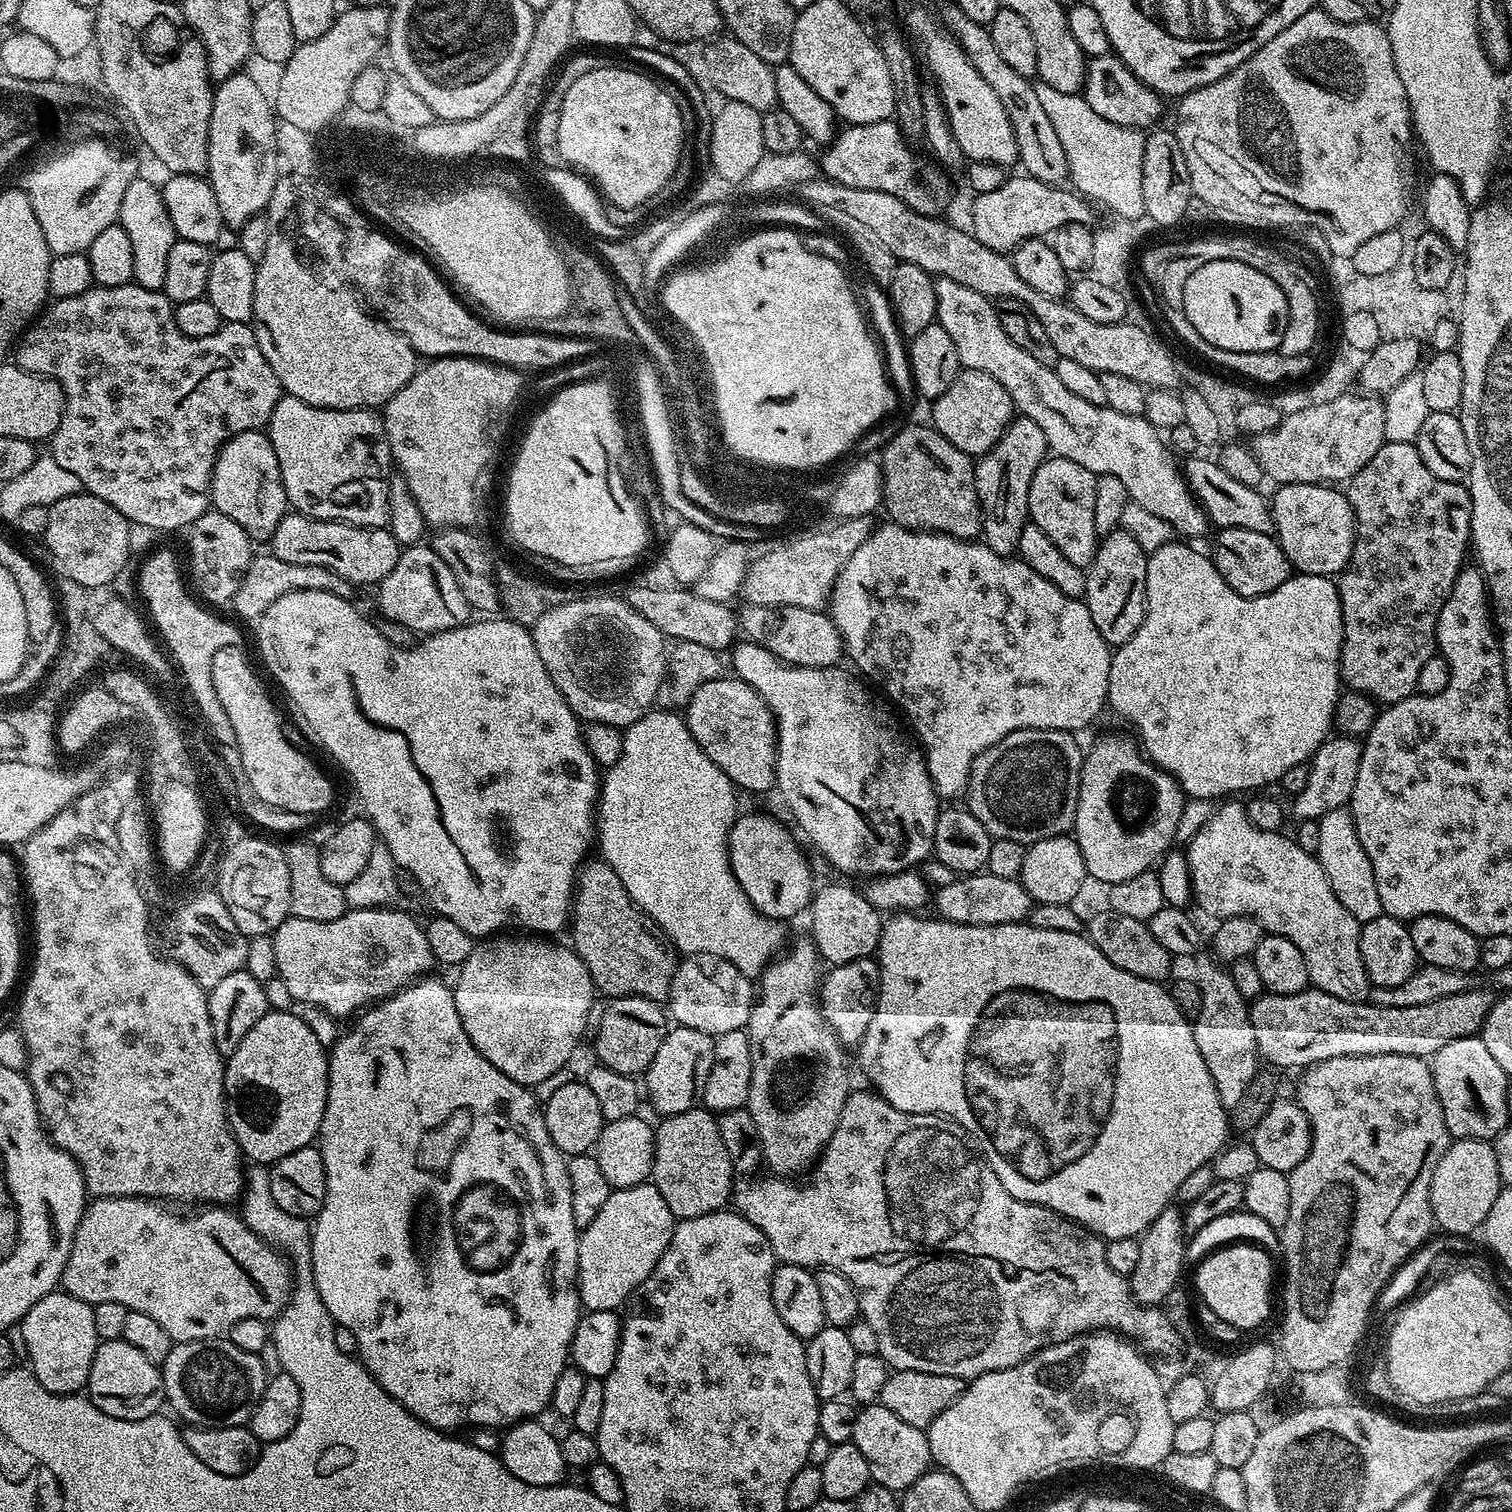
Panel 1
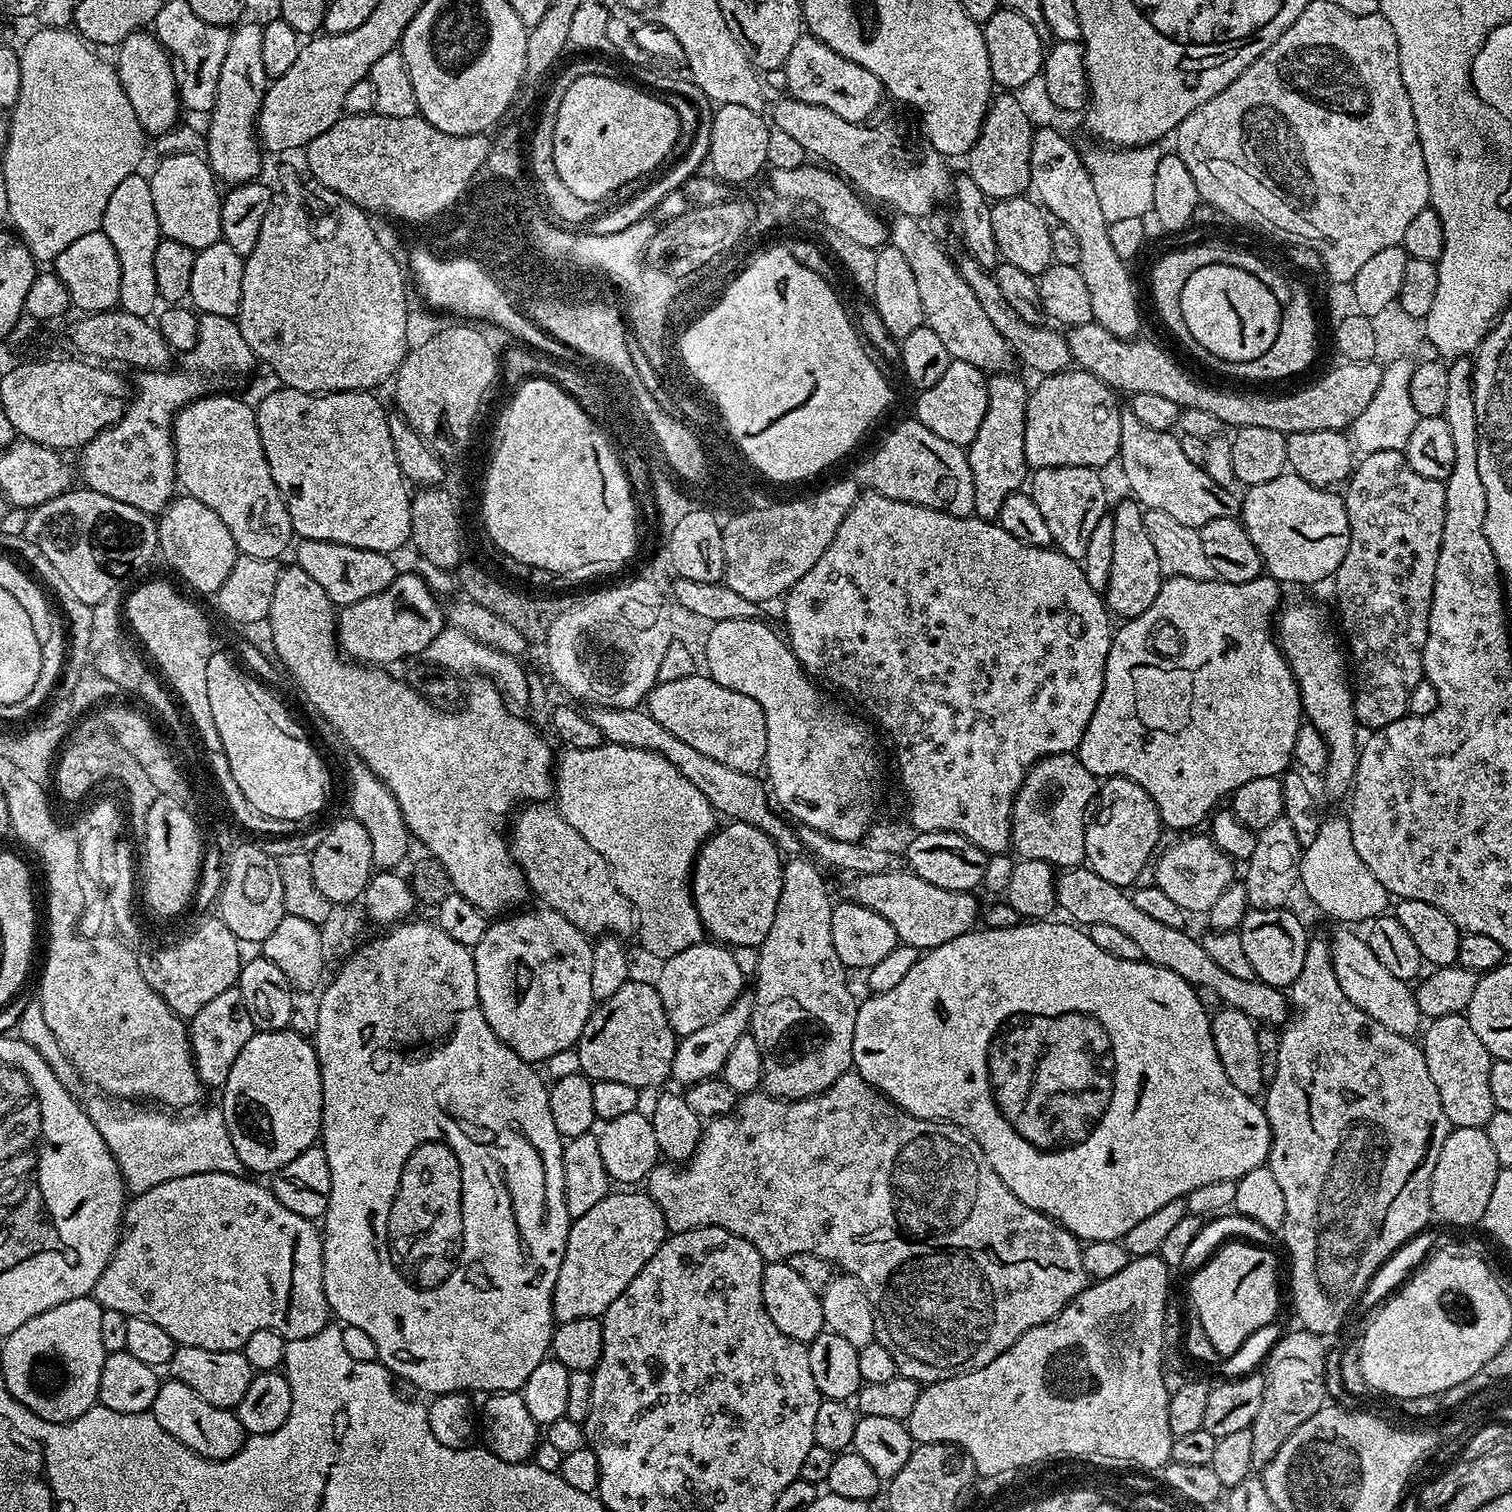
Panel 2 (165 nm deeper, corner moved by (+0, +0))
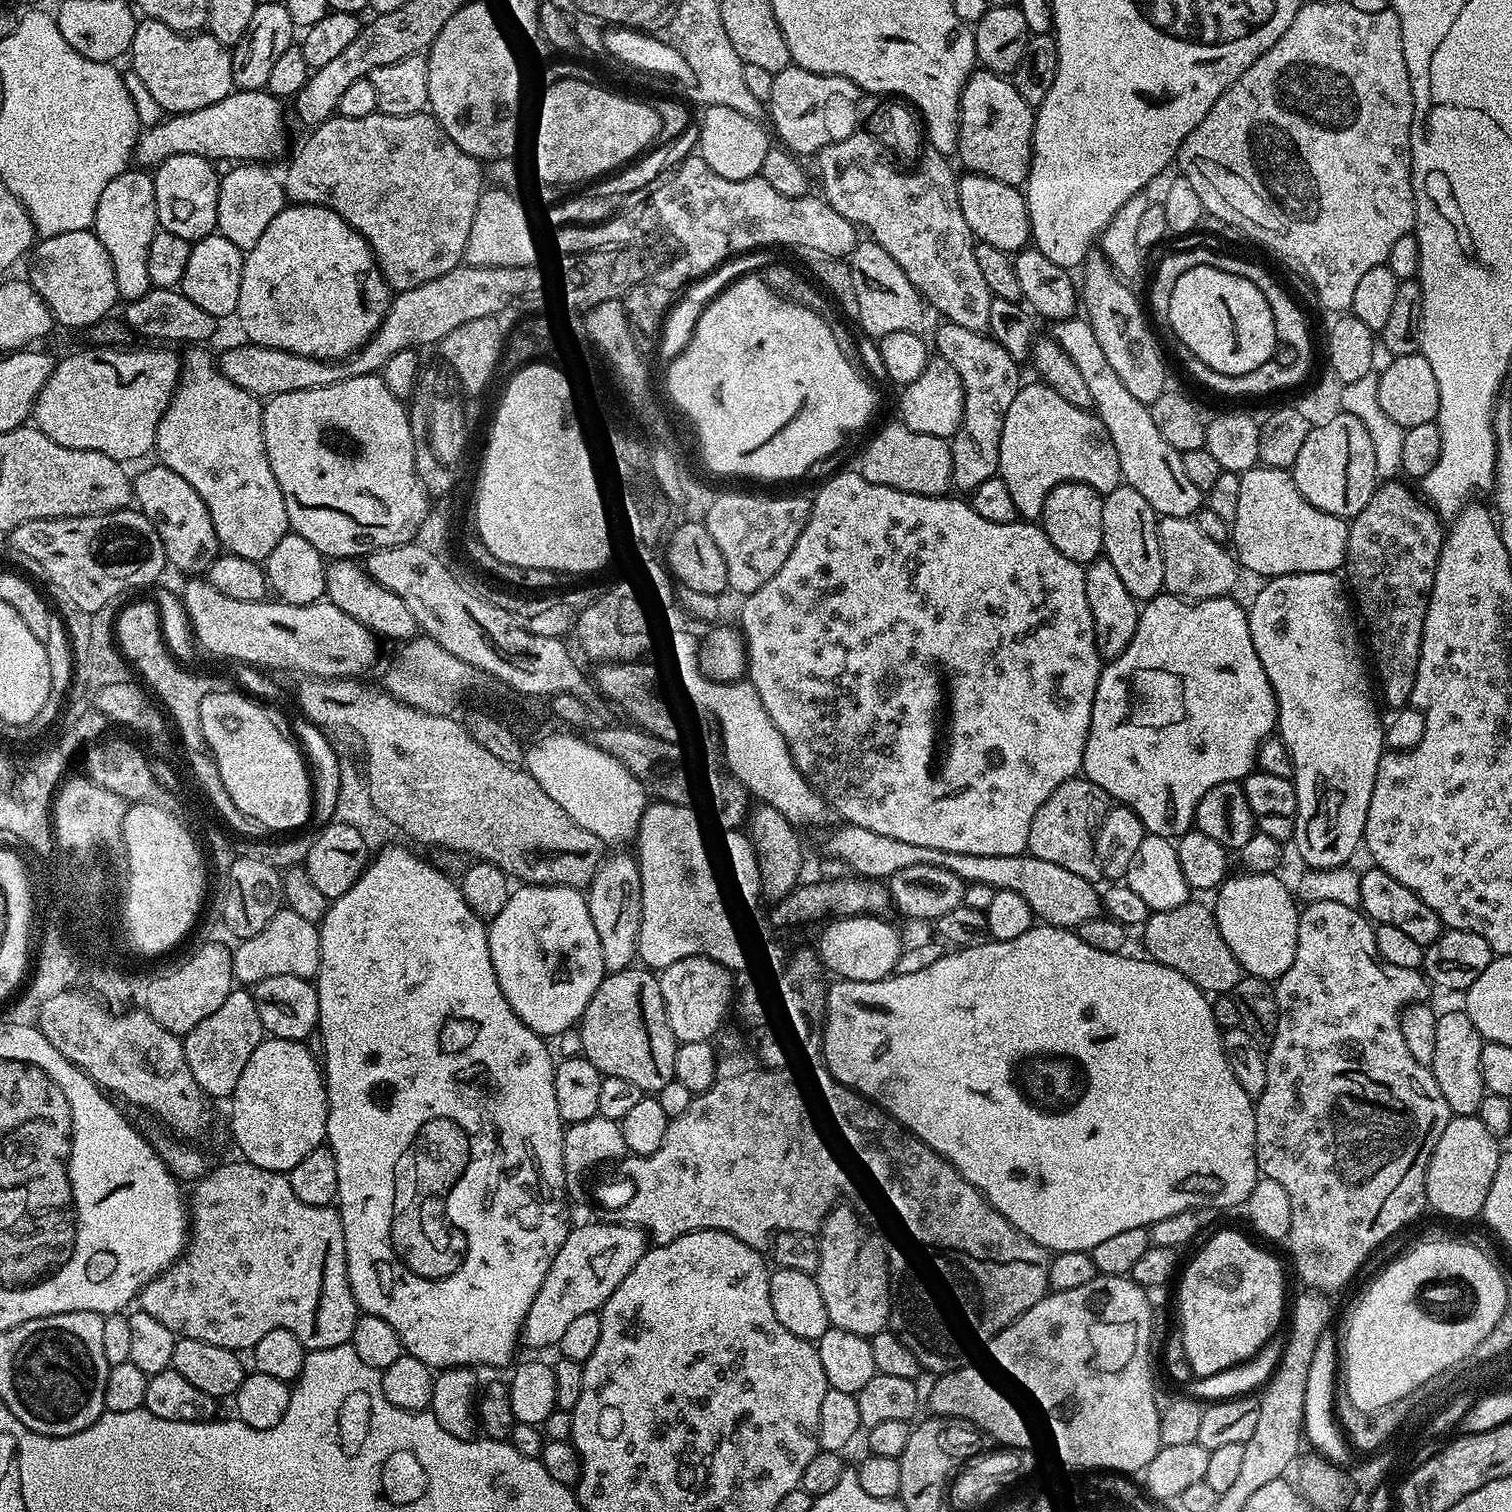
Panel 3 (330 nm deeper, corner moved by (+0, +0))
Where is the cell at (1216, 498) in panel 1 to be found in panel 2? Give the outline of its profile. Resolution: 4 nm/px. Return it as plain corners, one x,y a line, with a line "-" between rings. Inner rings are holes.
1130,410
1120,413
1122,422
1122,442
1118,465
1124,471
1124,480
1133,497
1145,509
1162,510
1162,514
1170,514
1182,526
1200,529
1206,522
1214,522
1214,518
1227,516
1239,517
1242,512
1242,500
1235,496
1232,488
1223,488
1206,474
1203,466
1190,462
1182,451
1179,439
1172,432
1150,430
1150,426
1142,426
1138,418

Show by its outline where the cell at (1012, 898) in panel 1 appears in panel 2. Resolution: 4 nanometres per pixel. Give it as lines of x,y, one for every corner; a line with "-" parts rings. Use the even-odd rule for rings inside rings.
910,870
853,875
849,880
852,881
848,884
847,899
858,906
866,906
866,910
874,910
874,914
882,914
882,918
894,926
897,941
918,950
937,948
942,942
950,942
950,938
973,931
982,912
982,904
975,900
973,893
942,890
942,886
934,886

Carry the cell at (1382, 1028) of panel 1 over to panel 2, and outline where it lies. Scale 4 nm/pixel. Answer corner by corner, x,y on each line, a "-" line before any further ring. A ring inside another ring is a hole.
1087,866
1069,868
1061,871
1056,877
1056,902
1059,911
1064,911
1069,921
1080,926
1102,924
1118,926
1142,950
1144,959
1154,966
1162,966
1166,970
1174,970
1178,978
1205,993
1213,992
1227,1007
1242,1010
1260,1026
1284,1026
1290,1020
1290,1000
1281,989
1264,984
1255,978
1234,978
1234,974
1226,974
1210,954
1206,954
1203,943
1188,933
1184,928
1162,926
1155,918
1150,918
1143,910
1134,906
1131,895
1125,889
1114,886
1114,882
1106,882
1106,878
1098,878

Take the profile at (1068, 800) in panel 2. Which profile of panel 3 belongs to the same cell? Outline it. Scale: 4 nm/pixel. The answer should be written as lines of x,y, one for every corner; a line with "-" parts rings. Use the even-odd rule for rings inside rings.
1073,778
1062,782
1034,816
1030,824
1028,852
1042,858
1042,862
1054,862
1058,866
1066,866
1066,870
1074,870
1087,880
1096,882
1101,879
1100,859
1096,853
1097,829
1094,825
1098,820
1096,807
1102,801
1102,793
1094,782
1087,778

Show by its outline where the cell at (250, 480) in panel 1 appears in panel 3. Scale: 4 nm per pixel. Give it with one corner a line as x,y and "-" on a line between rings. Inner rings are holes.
188,346
180,356
180,379
176,392
158,422
154,449
155,455
160,455
157,456
159,463
174,470
174,474
182,474
182,478
198,490
198,498
202,498
214,522
219,547
257,562
267,560
270,550
274,550
274,546
278,546
281,538
290,531
286,502
282,502
282,490
278,490
278,482
264,453
263,417
261,401
225,379
215,364
214,356
204,346

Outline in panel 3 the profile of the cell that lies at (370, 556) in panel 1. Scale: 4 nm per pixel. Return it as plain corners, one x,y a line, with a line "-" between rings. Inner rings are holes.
336,558
325,567
324,596
326,599
334,606
338,606
338,610
342,610
342,614
350,614
350,618
354,618
354,622
360,622
377,637
385,636
388,640
400,640
399,642
411,640
413,636
417,635
418,629
414,614
410,614
410,610
406,610
406,602
402,602
402,598
398,598
398,594
381,587
361,565
359,568
356,564
359,563
352,558

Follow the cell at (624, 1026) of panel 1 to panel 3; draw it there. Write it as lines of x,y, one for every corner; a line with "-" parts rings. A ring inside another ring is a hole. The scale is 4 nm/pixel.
629,966
621,972
607,973
580,1015
578,1027
582,1038
582,1055
599,1070
601,1077
622,1078
638,1086
642,1094
658,1094
666,1085
673,1083
674,1054
678,1044
672,1039
672,1031
664,1020
658,980
651,971
640,966

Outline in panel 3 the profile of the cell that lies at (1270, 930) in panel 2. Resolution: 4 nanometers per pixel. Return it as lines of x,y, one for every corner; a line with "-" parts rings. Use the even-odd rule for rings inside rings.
1245,871
1244,876
1229,875
1220,885
1214,911
1218,930
1249,977
1275,982
1294,962
1298,950
1300,908
1297,897
1271,872

